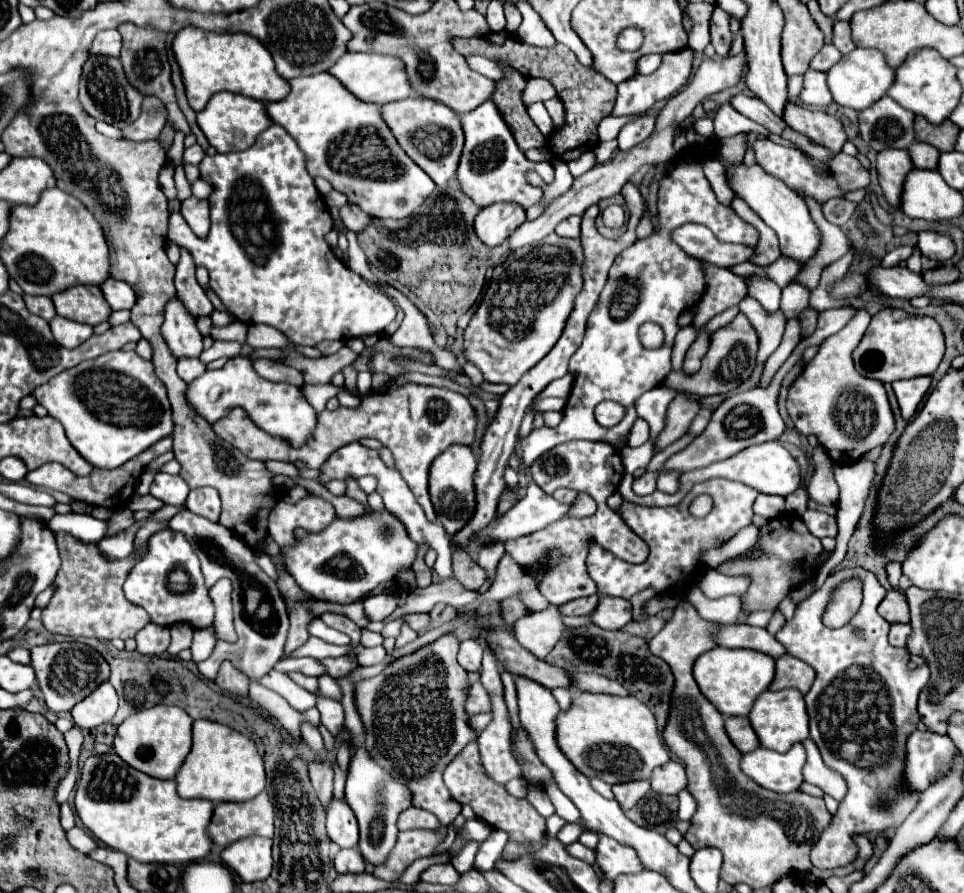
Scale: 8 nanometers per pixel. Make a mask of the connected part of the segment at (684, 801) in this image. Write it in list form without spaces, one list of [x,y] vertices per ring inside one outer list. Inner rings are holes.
[[[680,791],[678,793],[678,799],[680,799],[680,811],[678,811],[678,817],[682,821],[690,821],[692,815],[696,813],[696,799],[690,795],[690,791]]]

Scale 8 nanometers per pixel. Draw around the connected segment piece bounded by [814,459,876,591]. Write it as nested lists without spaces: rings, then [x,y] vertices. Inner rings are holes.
[[[860,459],[860,461],[856,461],[856,463],[844,463],[844,465],[836,463],[836,465],[834,465],[834,477],[836,477],[836,483],[838,483],[838,487],[840,487],[840,505],[838,505],[838,517],[836,517],[836,521],[838,521],[836,549],[834,549],[832,557],[818,569],[814,591],[824,584],[824,581],[828,575],[830,575],[831,571],[834,571],[834,569],[842,563],[842,559],[846,557],[848,539],[852,537],[852,531],[854,531],[854,527],[856,527],[856,523],[858,523],[858,519],[860,519],[864,507],[866,507],[866,499],[868,499],[868,495],[870,495],[872,485],[874,485],[874,475],[876,475],[876,465],[874,465],[874,461],[868,461],[868,459]]]

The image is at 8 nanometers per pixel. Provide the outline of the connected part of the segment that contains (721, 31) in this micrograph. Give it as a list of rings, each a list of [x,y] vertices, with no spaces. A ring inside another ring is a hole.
[[[718,7],[714,9],[710,19],[710,35],[712,35],[712,45],[716,49],[716,55],[726,57],[732,43],[732,31],[728,27],[728,13]]]

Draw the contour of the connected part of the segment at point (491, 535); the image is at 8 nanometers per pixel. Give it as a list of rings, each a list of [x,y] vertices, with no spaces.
[[[520,443],[516,445],[516,449],[514,449],[514,453],[516,453],[516,457],[518,457],[518,461],[520,461],[520,467],[518,467],[518,477],[520,477],[520,483],[528,483],[528,495],[522,499],[522,501],[518,501],[506,515],[502,515],[502,517],[496,517],[482,533],[478,533],[480,535],[480,539],[482,541],[488,541],[488,539],[496,539],[496,541],[506,541],[506,539],[514,539],[514,537],[522,537],[522,535],[528,535],[528,533],[534,533],[534,531],[538,531],[538,529],[544,529],[546,525],[550,525],[550,523],[554,523],[554,521],[558,521],[558,519],[562,519],[562,515],[564,515],[564,505],[562,503],[558,503],[552,495],[546,495],[544,491],[540,491],[540,487],[536,487],[536,483],[532,481],[532,477],[526,473],[526,463],[524,463],[524,459],[522,459],[522,447],[520,447]]]

